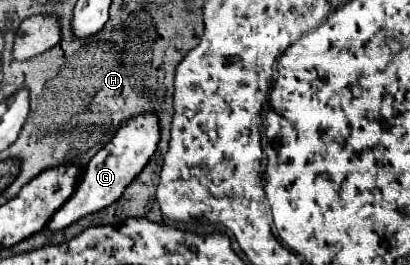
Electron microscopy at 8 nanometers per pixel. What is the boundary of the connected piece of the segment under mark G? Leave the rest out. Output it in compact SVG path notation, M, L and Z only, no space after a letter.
M143 112L143 114L137 114L133 118L127 118L127 122L123 122L117 128L111 142L107 142L103 146L103 150L99 150L91 158L91 162L85 166L83 178L81 178L79 186L75 188L75 194L67 200L67 204L63 204L53 214L53 218L49 220L49 228L51 230L63 230L71 222L77 222L79 218L83 218L91 212L99 212L101 208L117 202L121 198L123 190L129 186L129 182L149 162L149 158L153 156L153 152L157 148L157 142L159 142L159 116L157 114Z

